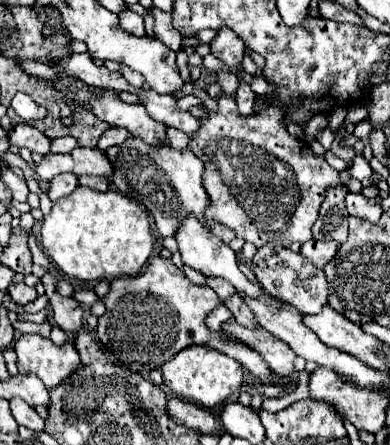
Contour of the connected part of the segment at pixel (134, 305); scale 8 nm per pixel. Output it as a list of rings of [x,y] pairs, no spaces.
[[[152,257],[142,275],[114,279],[110,283],[110,293],[102,301],[106,305],[106,313],[98,317],[96,335],[102,345],[110,343],[110,351],[114,355],[122,355],[122,365],[130,371],[146,375],[148,371],[162,367],[162,363],[170,361],[182,349],[192,345],[206,345],[236,359],[256,379],[266,383],[280,383],[280,377],[276,377],[276,373],[264,365],[260,353],[226,333],[206,327],[204,319],[220,305],[218,295],[210,287],[198,287],[190,283],[184,271],[178,269],[170,259]]]

